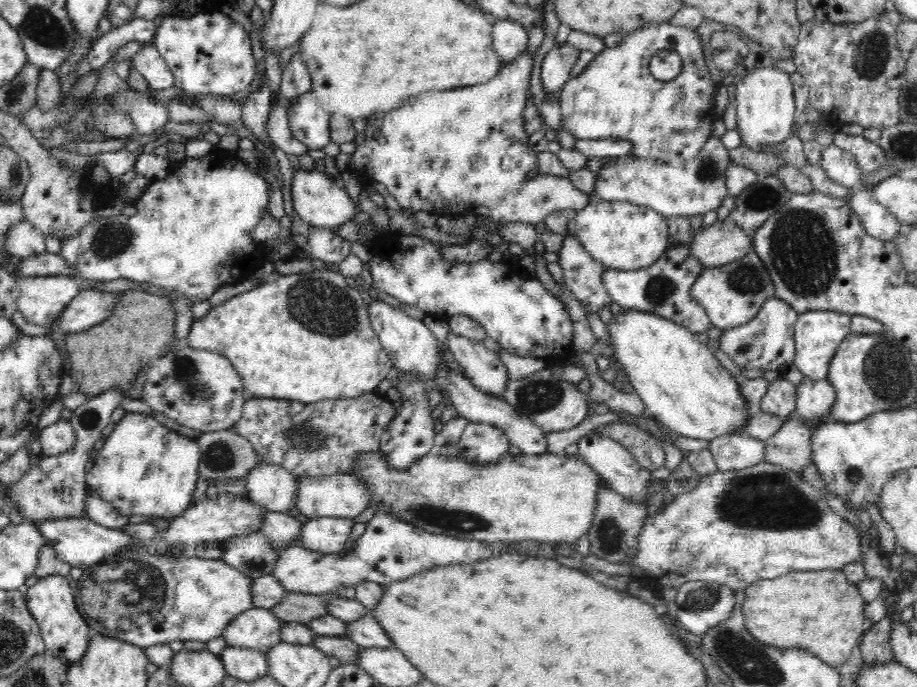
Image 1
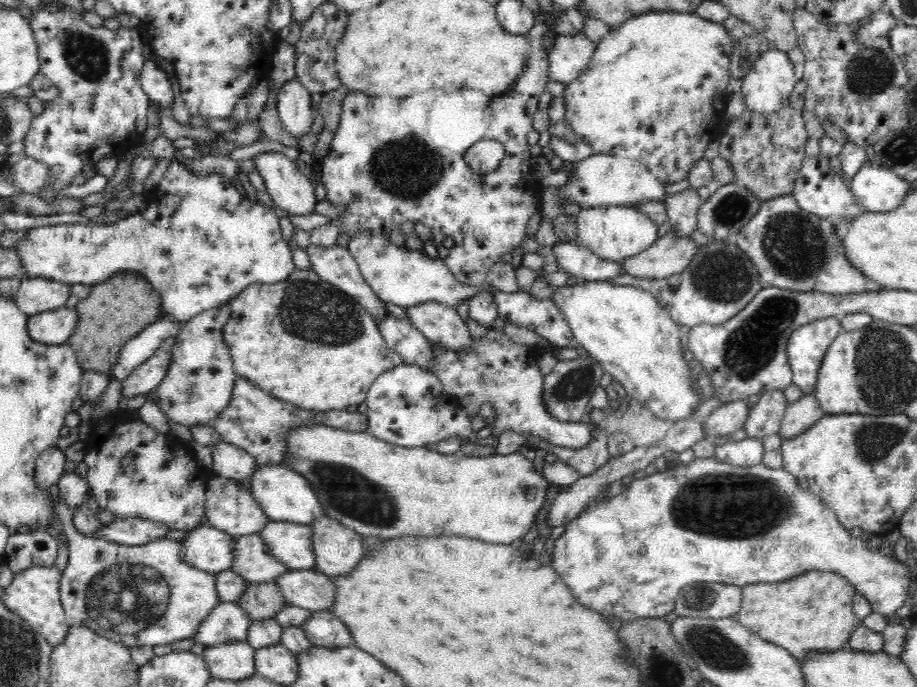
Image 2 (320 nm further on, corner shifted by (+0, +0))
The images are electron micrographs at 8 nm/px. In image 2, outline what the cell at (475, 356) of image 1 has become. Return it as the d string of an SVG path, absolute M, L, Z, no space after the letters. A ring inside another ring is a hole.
M436 301L423 302L407 309L407 318L426 338L455 352L470 350L474 337L455 307Z

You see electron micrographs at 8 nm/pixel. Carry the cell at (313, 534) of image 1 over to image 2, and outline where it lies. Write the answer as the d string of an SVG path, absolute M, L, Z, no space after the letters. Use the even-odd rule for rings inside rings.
M268 521L259 535L267 546L268 554L283 562L290 570L302 570L316 566L312 531L311 523L306 525L296 522Z

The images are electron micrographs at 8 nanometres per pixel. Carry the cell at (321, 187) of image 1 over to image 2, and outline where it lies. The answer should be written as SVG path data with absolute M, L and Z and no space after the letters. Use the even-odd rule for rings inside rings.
M275 151L262 152L251 159L265 182L266 192L280 209L289 215L314 212L318 202L314 195L316 182L300 173L295 161Z

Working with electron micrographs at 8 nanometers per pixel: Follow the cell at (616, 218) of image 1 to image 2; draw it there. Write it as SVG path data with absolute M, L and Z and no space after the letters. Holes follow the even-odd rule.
M628 205L583 209L577 216L577 241L600 258L623 261L644 252L658 240L658 224Z

